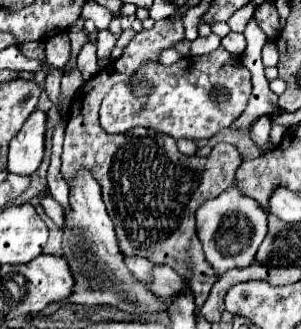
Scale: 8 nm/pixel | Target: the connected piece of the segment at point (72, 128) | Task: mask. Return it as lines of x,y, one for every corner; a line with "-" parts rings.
180,16
174,18
176,22
170,26
160,20
154,24
154,28
138,32
118,60
110,60
104,70
100,70
74,94
64,136
62,176
70,184
76,172
82,168
90,170
102,188
102,198
114,222
122,254
144,256
152,264
168,264
180,276
188,276
194,298
202,306
216,282
216,274
204,258
202,244
196,234
194,212
206,200
216,198
234,182
234,174
240,166
240,154
236,146
220,142
204,158
182,156
176,148
176,140
170,140
170,136
162,136
152,128
134,128
124,134
106,134
98,122
100,102
114,84
120,80
130,80
142,62
158,60
160,50
170,48
174,42
184,38

